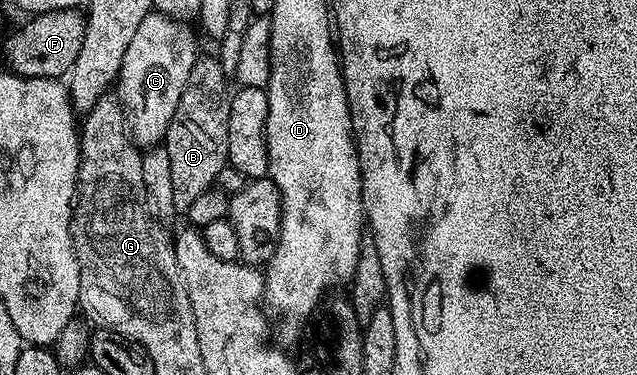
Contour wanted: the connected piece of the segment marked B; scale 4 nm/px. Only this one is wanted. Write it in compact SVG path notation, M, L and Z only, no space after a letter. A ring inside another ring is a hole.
M199 57L193 64L193 72L189 72L189 80L185 84L185 92L181 92L177 112L173 112L173 120L167 129L165 145L169 152L169 168L173 175L173 204L176 211L186 212L204 192L212 189L219 181L221 168L229 164L227 149L229 148L229 108L232 91L227 90L227 82L229 82L229 76L223 71L218 57Z

